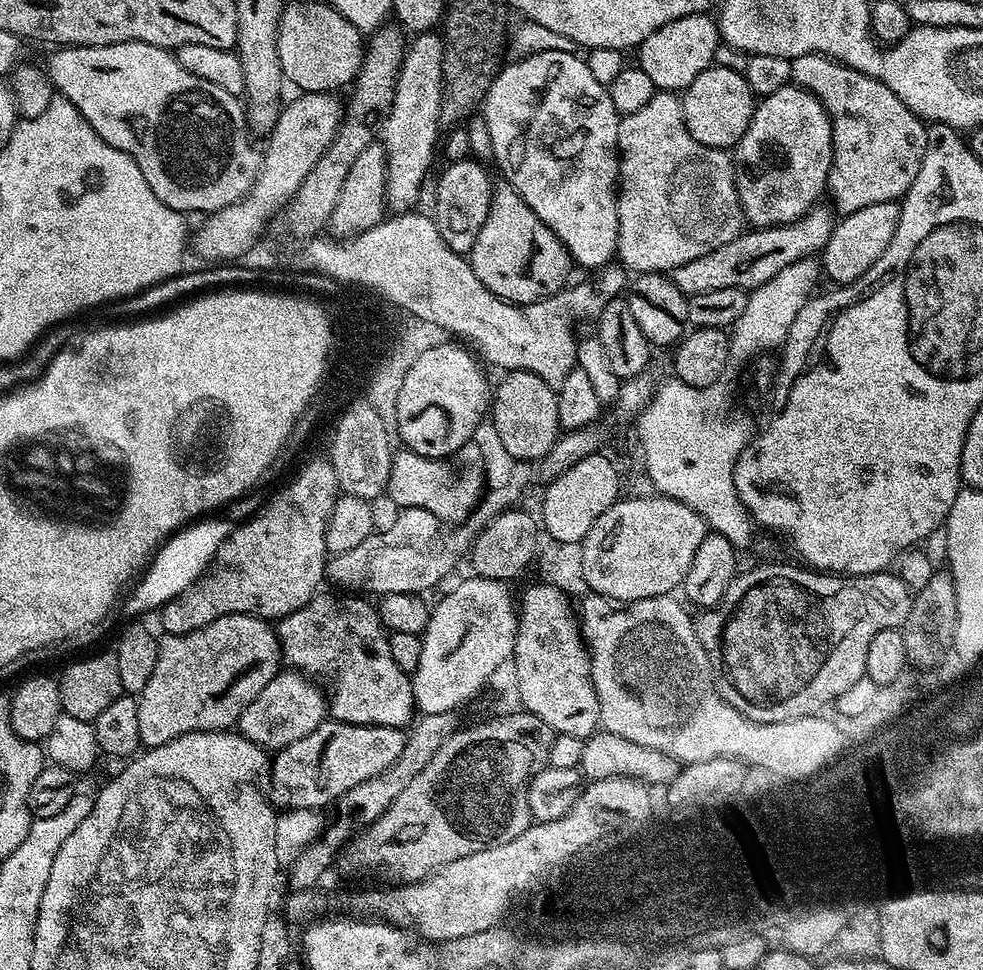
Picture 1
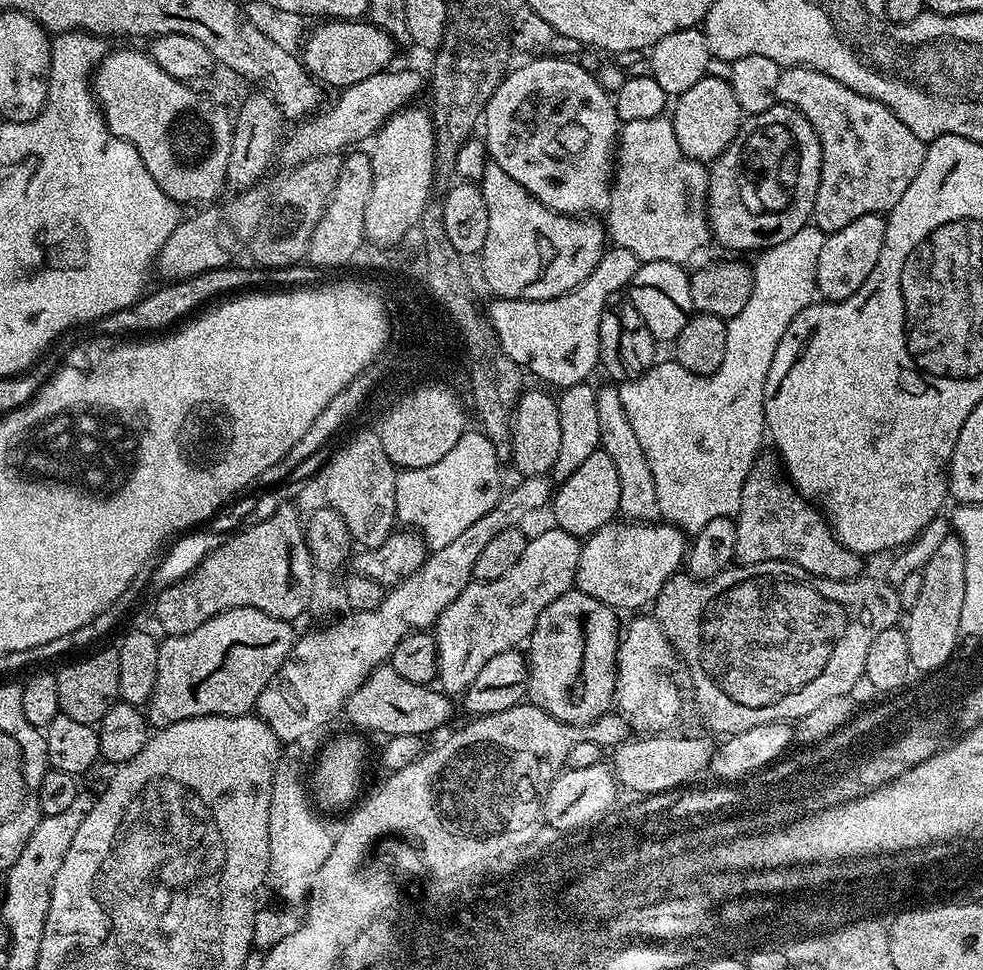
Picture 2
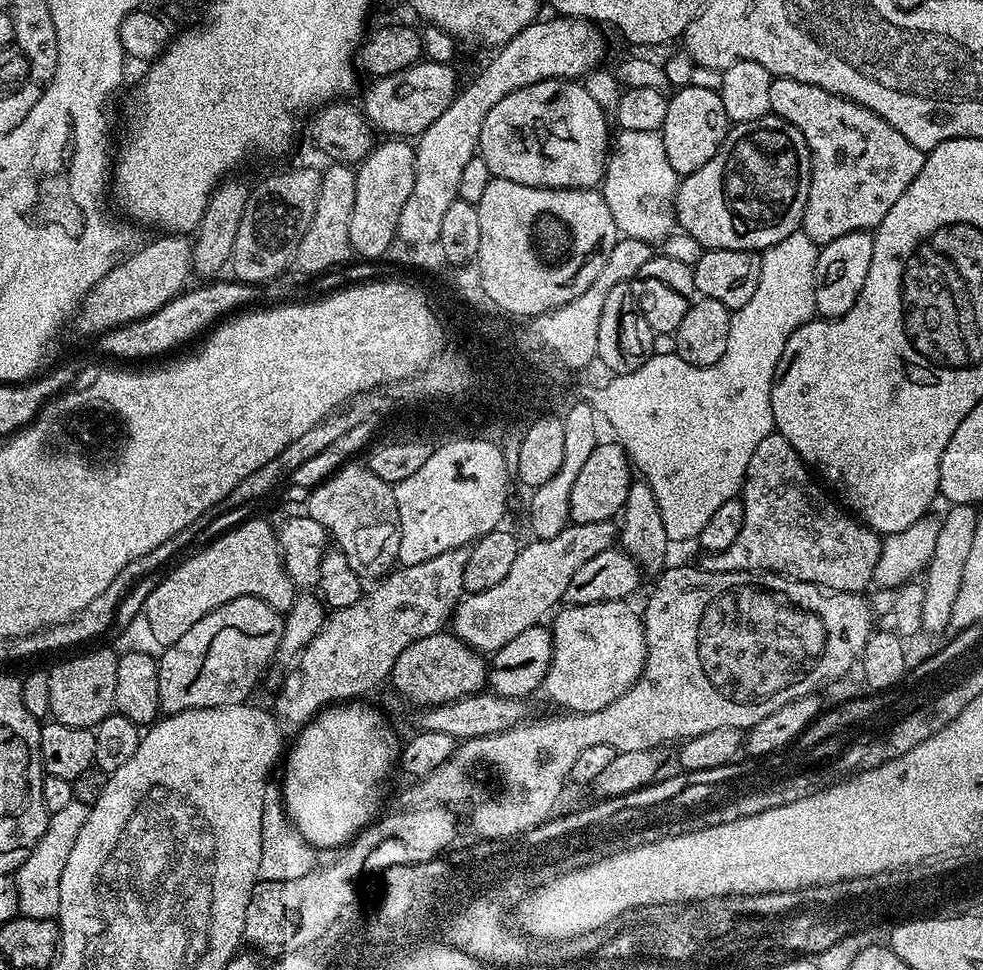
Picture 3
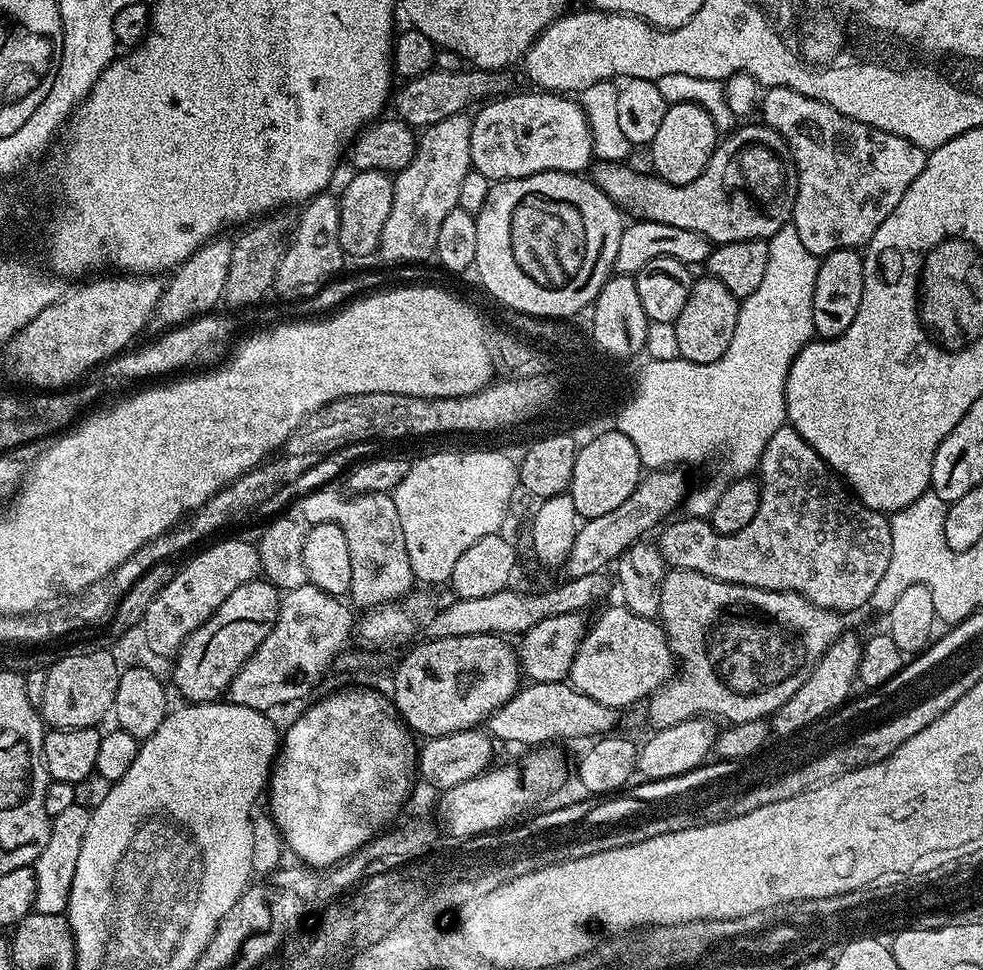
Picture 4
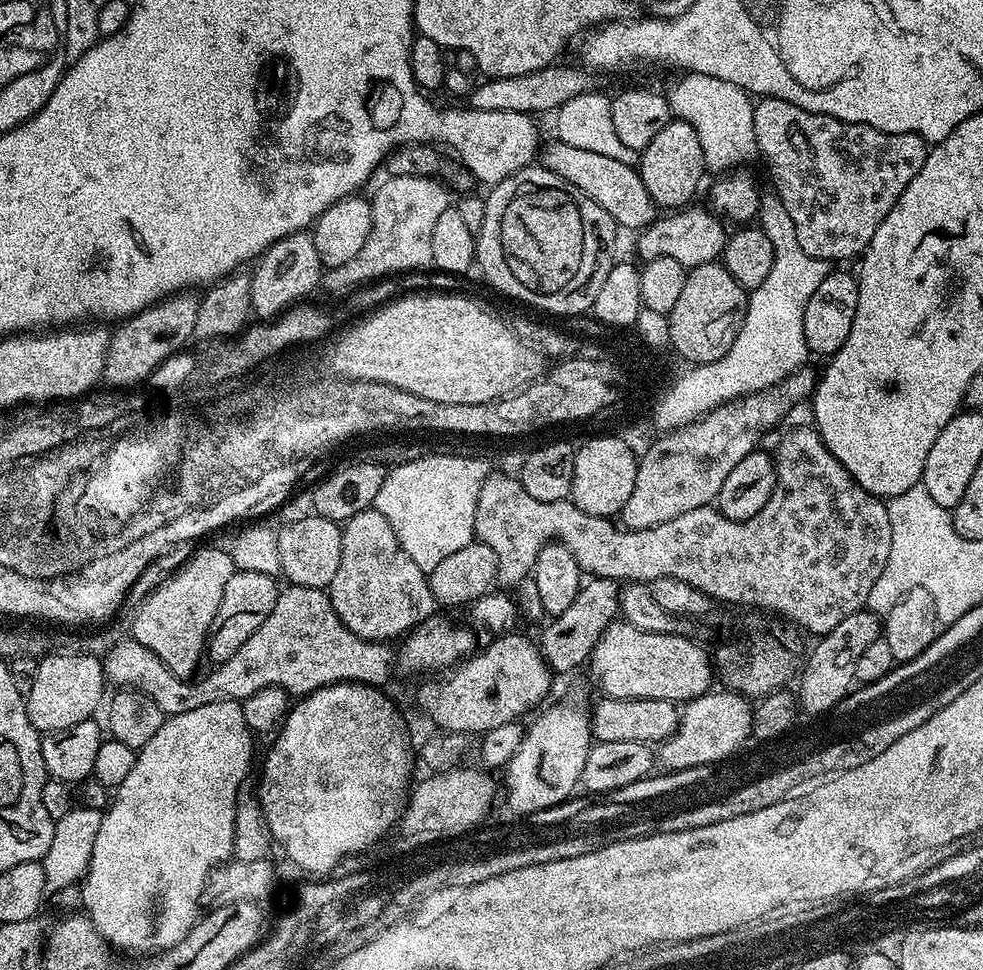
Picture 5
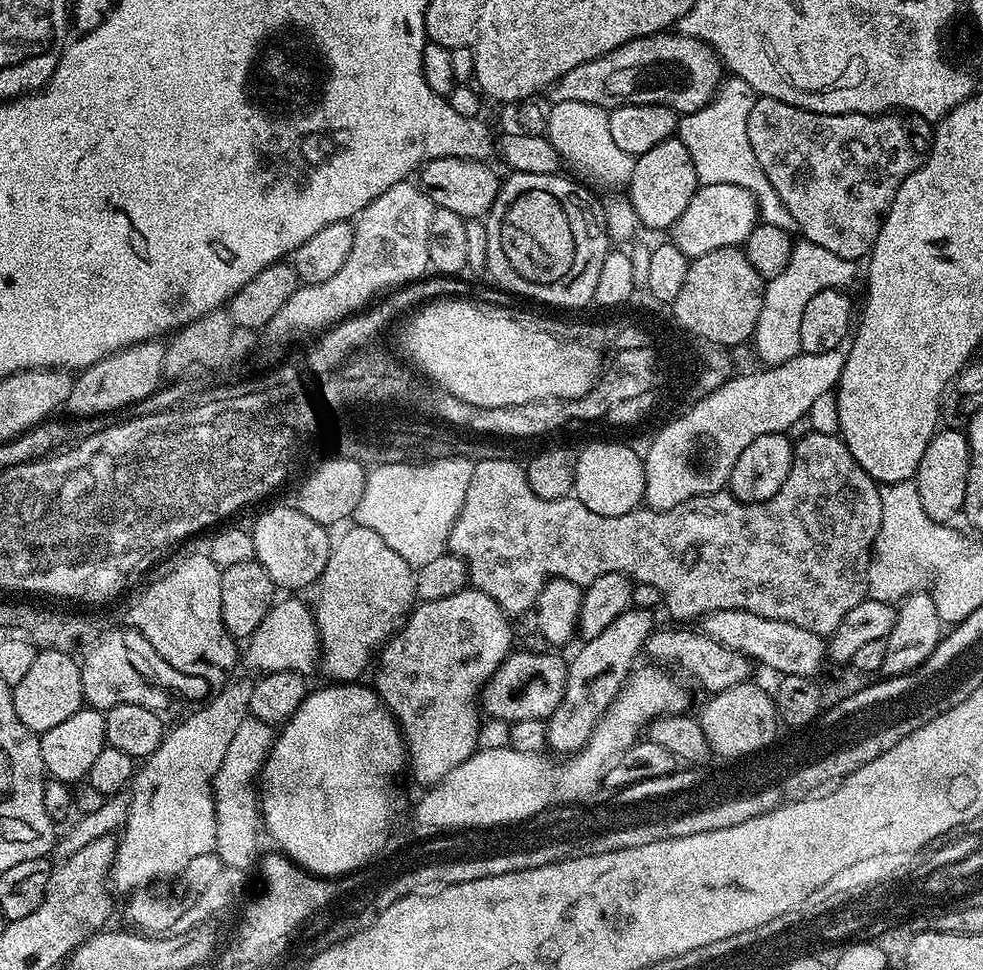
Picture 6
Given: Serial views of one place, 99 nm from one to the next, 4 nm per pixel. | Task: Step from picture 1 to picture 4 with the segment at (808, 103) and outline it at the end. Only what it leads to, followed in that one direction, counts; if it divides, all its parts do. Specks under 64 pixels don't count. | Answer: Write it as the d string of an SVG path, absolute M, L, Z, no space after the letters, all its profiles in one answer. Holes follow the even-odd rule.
M763 122L748 124L729 131L728 136L719 141L702 174L689 184L671 184L655 174L635 176L628 172L628 164L614 160L600 160L590 168L590 179L594 181L617 208L629 217L643 218L650 222L666 222L666 226L678 226L682 230L694 230L712 241L713 245L726 242L746 242L747 240L771 240L778 230L782 230L792 219L794 202L798 194L798 174L796 164L788 154L783 138Z

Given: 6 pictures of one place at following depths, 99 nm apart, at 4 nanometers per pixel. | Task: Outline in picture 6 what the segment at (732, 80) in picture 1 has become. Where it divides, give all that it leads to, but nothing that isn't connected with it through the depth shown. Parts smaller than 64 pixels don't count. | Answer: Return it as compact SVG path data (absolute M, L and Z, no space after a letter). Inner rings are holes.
M673 138L658 142L658 146L636 157L636 165L626 185L626 199L645 229L668 230L674 222L678 222L678 218L682 218L682 210L690 206L690 198L694 198L697 187L694 162L690 162L690 150L686 150L678 138Z

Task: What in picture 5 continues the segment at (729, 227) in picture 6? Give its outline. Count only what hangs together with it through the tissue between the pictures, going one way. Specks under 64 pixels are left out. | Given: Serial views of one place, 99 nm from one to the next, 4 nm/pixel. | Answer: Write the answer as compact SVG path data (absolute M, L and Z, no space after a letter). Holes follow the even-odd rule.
M688 206L683 210L661 215L643 229L636 240L636 252L641 256L641 261L674 258L674 262L682 262L685 270L719 261L728 244L729 229L724 229L725 221L711 207L696 207Z

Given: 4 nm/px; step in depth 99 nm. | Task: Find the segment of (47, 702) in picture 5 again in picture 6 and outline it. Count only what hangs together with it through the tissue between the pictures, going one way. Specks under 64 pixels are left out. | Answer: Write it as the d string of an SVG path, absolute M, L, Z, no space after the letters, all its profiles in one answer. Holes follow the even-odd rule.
M58 650L37 651L34 666L22 678L22 682L14 685L12 690L14 711L22 718L22 726L34 733L42 733L58 726L58 722L66 722L70 714L85 707L82 690L82 674L75 655Z

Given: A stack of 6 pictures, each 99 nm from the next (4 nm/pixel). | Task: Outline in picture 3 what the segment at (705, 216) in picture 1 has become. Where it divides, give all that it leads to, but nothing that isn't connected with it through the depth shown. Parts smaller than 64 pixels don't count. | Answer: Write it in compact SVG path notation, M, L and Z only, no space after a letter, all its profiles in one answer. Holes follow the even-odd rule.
M620 130L615 133L604 165L602 195L621 237L629 236L645 240L649 246L663 242L677 227L674 201L678 177L670 158L666 158L666 146L662 146L659 132L646 130Z

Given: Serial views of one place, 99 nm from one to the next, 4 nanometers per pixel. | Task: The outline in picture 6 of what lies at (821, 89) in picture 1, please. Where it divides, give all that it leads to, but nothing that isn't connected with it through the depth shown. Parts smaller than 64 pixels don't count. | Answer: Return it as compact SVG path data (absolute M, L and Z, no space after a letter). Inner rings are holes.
M760 96L748 115L746 134L758 166L766 170L770 186L782 198L782 206L790 210L799 235L811 244L822 246L822 250L830 250L830 254L838 254L838 258L860 262L871 253L896 191L928 159L934 128L921 116L911 114L822 114L790 106L778 98Z

